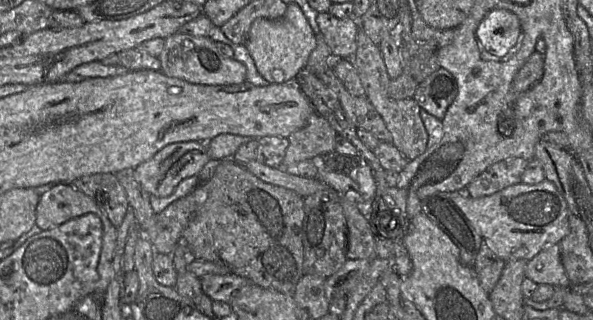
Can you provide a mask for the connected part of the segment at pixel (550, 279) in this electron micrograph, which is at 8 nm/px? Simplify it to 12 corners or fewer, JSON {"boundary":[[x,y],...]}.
{"boundary":[[559,243],[529,260],[525,276],[538,285],[572,286]]}

